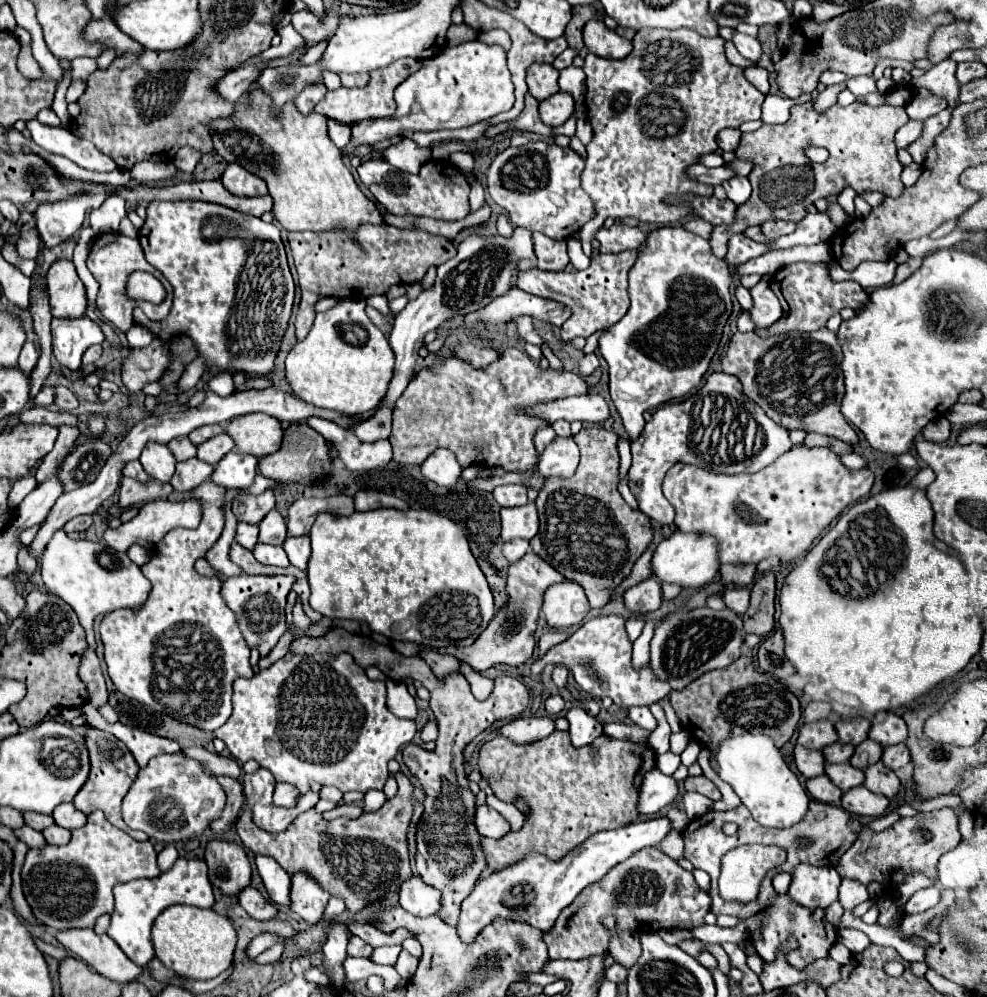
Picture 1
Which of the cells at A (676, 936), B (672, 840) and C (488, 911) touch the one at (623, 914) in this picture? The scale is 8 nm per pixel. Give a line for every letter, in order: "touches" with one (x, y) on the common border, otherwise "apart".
A: touches (673, 928)
B: touches (666, 854)
C: touches (597, 881)

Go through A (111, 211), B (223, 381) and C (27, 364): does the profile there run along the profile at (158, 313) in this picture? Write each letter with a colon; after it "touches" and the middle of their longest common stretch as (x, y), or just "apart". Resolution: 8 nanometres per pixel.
A: touches (106, 232)
B: apart
C: apart

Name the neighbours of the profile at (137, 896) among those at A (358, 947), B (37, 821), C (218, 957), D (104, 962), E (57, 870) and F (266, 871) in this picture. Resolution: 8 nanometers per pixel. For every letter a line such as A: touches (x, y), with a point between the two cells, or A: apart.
A: apart
B: apart
C: touches (165, 909)
D: touches (123, 951)
E: touches (128, 881)
F: apart

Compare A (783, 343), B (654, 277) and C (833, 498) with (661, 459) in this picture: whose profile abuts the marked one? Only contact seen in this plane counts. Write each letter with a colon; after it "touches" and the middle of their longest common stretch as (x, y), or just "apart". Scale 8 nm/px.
A: touches (755, 401)
B: touches (640, 433)
C: touches (713, 472)

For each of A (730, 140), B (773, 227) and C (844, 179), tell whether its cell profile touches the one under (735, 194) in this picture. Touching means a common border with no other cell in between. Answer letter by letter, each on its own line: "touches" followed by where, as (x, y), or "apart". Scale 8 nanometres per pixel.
A: apart
B: apart
C: touches (751, 192)

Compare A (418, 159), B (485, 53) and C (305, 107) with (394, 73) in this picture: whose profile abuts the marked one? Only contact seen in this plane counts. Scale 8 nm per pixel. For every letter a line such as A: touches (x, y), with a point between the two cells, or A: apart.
A: apart
B: touches (393, 99)
C: touches (320, 100)

